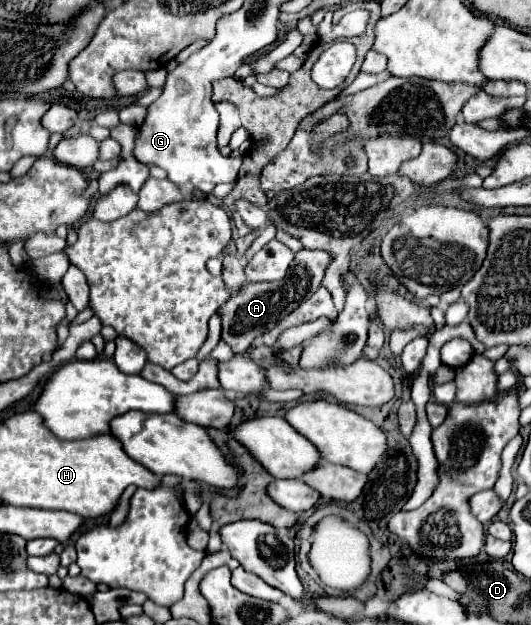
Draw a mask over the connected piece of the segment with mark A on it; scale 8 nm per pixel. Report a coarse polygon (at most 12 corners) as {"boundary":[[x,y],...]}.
{"boundary":[[302,249],[286,277],[244,283],[218,315],[234,353],[320,287],[330,253]]}

